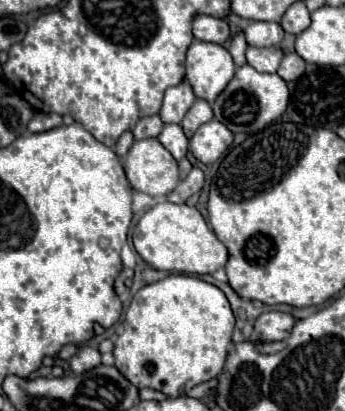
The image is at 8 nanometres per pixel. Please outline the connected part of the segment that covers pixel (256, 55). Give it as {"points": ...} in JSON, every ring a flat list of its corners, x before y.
{"points":[[279,46,271,48,247,48,245,52,247,62,257,70,257,72,277,72,279,62,283,58,283,52]]}

